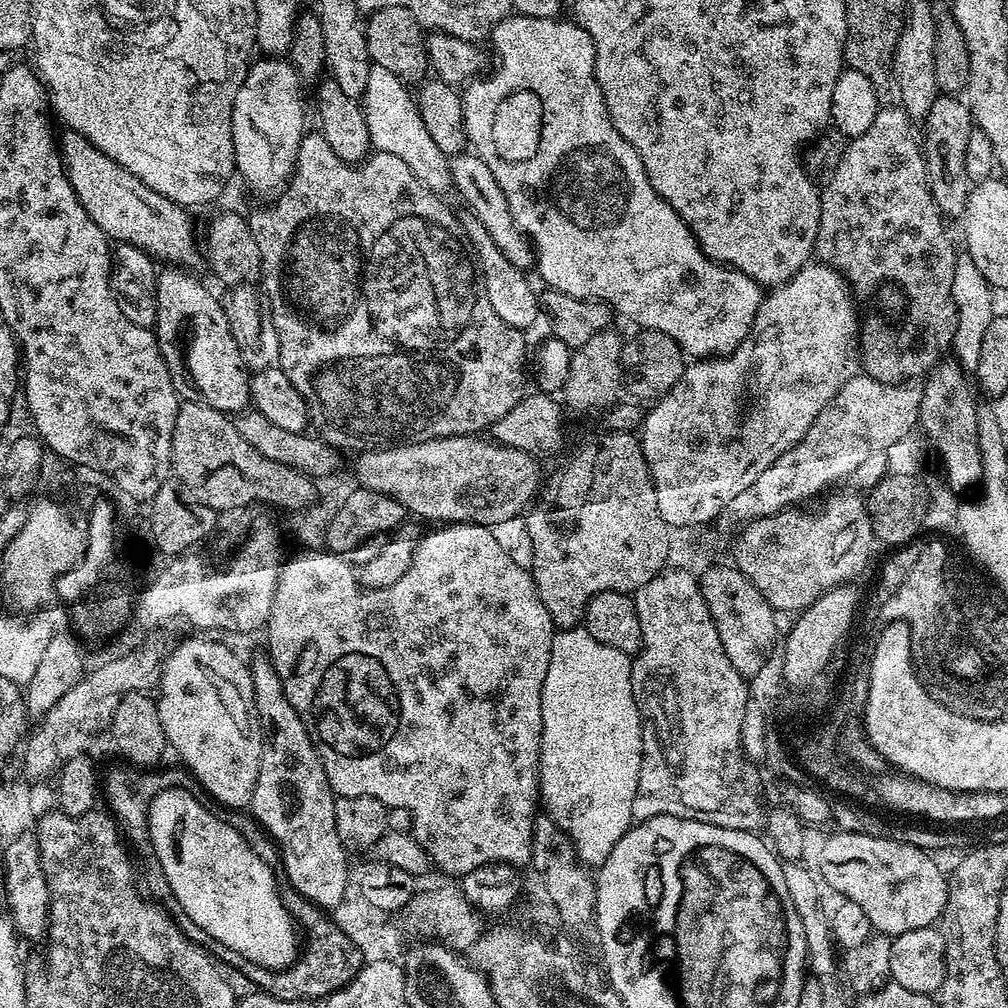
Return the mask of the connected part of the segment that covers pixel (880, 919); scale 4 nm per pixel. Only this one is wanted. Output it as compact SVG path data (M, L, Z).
M837 830L832 834L820 848L818 872L862 908L877 933L893 938L908 930L933 927L939 921L946 906L949 877L927 851L890 838Z

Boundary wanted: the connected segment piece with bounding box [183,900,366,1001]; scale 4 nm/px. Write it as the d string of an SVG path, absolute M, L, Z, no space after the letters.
M307 900L301 905L296 920L302 916L304 916L304 920L299 923L299 927L302 929L303 935L304 932L307 935L307 944L305 948L303 945L296 961L290 967L279 971L270 971L269 968L258 966L257 963L243 958L242 954L235 953L218 939L206 934L206 930L202 930L197 924L185 923L183 929L191 941L194 941L196 945L202 945L219 963L226 965L229 969L232 967L238 970L252 983L255 989L286 1001L324 1000L330 993L348 985L360 973L366 961L358 946L350 940L349 931L342 930L338 925L332 924L329 926L328 932L324 932L324 916L326 914L323 909L318 909L314 902Z

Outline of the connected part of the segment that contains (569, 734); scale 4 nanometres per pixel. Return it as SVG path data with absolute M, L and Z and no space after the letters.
M582 626L557 631L552 637L550 650L550 670L546 670L546 682L542 686L542 742L540 743L540 800L543 811L561 828L572 841L572 851L576 859L584 866L599 866L610 858L610 850L632 827L632 803L638 786L638 774L642 762L642 726L640 711L632 693L632 660L622 650L614 650L614 646L602 646L598 638L594 638Z

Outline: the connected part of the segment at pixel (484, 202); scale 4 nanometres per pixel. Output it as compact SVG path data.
M471 150L460 152L449 159L450 174L452 175L452 187L455 195L460 195L468 203L467 211L486 226L490 238L494 238L494 246L502 250L502 255L514 266L525 270L531 269L536 263L536 253L532 247L532 241L516 225L510 214L510 206L506 202L506 194L502 194L502 186L490 174L490 166L482 162L482 158Z

